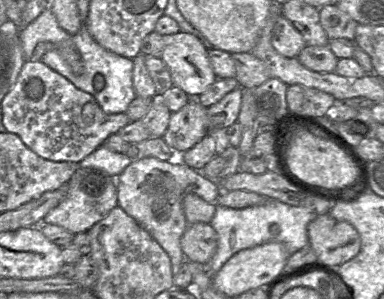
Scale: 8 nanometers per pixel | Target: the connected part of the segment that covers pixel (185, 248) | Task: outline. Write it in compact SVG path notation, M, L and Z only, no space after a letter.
M189 224L181 238L181 248L188 261L207 265L218 246L218 234L210 224Z

